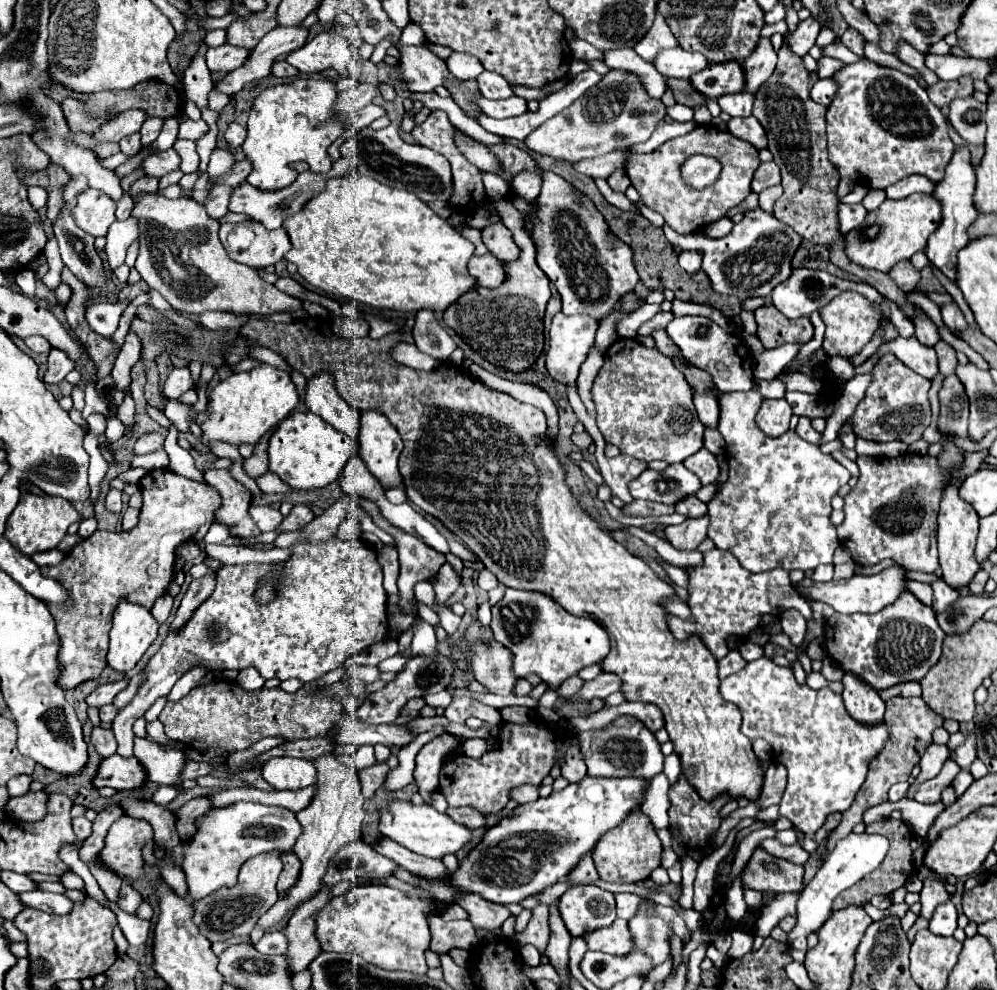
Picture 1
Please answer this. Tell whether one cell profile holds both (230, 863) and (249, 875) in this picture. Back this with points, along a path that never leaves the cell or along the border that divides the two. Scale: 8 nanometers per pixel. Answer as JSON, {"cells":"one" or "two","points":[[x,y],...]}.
{"cells":"two","points":[[192,901],[213,896],[221,888],[232,888],[237,883],[241,866],[248,859],[265,852],[281,852]]}

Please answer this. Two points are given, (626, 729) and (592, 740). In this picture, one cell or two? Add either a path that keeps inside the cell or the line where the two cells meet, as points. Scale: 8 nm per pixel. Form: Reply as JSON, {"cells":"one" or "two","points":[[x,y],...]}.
{"cells":"one","points":[[609,735]]}

